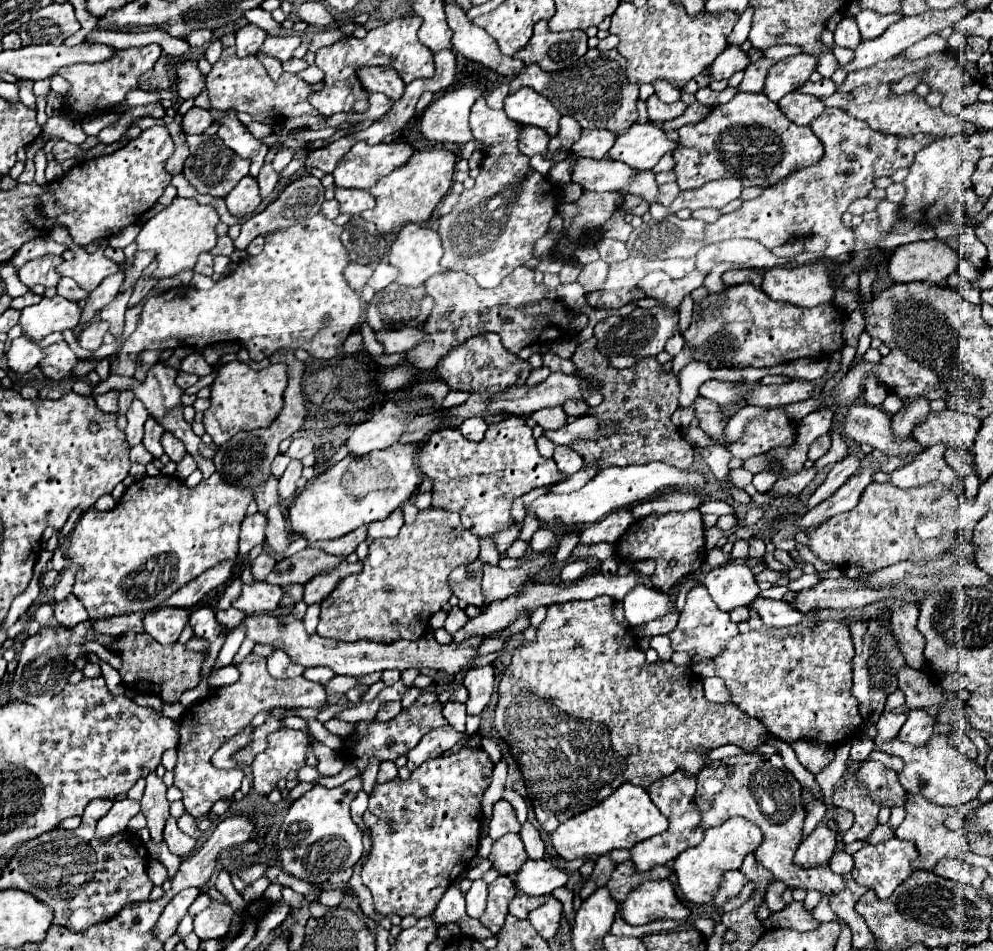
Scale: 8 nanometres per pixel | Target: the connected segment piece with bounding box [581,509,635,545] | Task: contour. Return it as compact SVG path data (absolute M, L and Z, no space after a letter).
M619 509L609 513L609 517L593 523L591 527L587 527L581 535L581 543L617 543L621 539L621 535L629 529L629 525L633 523L633 513L631 509Z

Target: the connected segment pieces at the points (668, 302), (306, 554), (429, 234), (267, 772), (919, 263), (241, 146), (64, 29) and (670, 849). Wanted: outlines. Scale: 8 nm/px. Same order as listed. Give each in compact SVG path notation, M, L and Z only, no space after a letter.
M653 271L639 281L639 287L643 289L645 297L655 299L665 309L677 309L687 293L703 285L703 279L705 275L697 271L683 279L671 279L665 271Z
M305 547L297 555L293 555L289 559L281 559L275 565L273 573L269 573L267 581L273 585L287 585L287 583L305 585L307 581L311 581L319 573L333 571L341 561L345 561L345 557L331 555L323 549Z
M405 225L389 251L389 263L399 269L397 283L407 287L419 287L429 277L443 273L445 267L439 265L443 257L443 247L437 231L421 225Z
M279 729L269 735L269 747L251 763L253 789L259 795L269 795L277 781L289 773L299 771L305 765L305 753L309 749L307 733L295 729Z
M917 241L909 245L899 245L887 263L887 273L895 283L927 281L945 283L949 275L957 271L959 253L951 249L945 241Z
M229 109L227 115L215 119L219 123L219 131L217 135L223 139L223 143L233 149L239 157L247 157L251 159L251 177L259 175L261 165L265 163L265 155L269 151L267 145L263 145L261 141L257 141L249 129L237 119L237 111Z
M53 3L33 13L29 27L23 25L19 29L19 37L25 45L31 43L61 45L69 35L77 33L79 27L81 25L75 19L75 11L71 3Z
M677 769L673 775L665 777L665 779L659 779L655 781L655 785L649 787L649 795L651 795L651 801L661 809L661 813L667 817L669 821L669 829L665 833L659 833L659 835L653 835L651 839L647 841L641 841L637 843L633 849L631 849L631 855L633 855L633 863L637 865L637 869L641 871L649 871L657 865L667 865L669 861L673 861L679 853L683 853L685 849L689 847L695 847L697 843L703 841L703 835L705 835L705 829L701 827L701 811L699 807L695 805L695 785L697 785L697 779L683 773L681 769Z

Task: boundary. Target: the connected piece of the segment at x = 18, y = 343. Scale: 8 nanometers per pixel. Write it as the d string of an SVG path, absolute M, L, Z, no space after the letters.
M19 337L19 339L11 341L11 347L5 353L5 357L7 357L7 365L13 373L27 373L41 361L43 353L41 353L39 345L31 343L25 337Z

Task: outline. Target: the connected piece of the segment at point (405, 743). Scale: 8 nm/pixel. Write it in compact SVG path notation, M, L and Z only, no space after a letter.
M423 691L417 697L417 701L409 709L401 709L401 713L395 719L391 719L387 723L379 723L377 719L373 719L373 721L359 721L349 737L339 737L339 735L327 733L327 729L317 719L309 719L307 723L309 723L311 735L315 739L319 739L319 743L331 747L333 751L337 751L337 753L341 753L345 757L349 757L351 763L359 769L359 773L363 773L373 757L379 763L383 763L383 761L395 761L397 757L405 755L409 749L413 749L421 741L421 737L427 735L431 729L447 725L441 709L443 709L443 703L439 703L439 695Z

